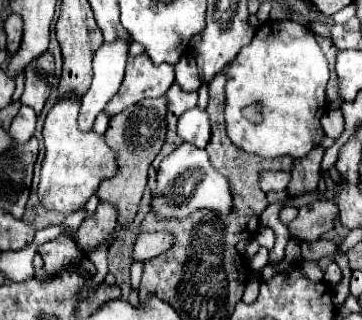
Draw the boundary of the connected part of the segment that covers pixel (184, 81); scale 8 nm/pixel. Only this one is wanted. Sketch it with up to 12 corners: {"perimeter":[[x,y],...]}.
{"perimeter":[[192,55],[176,63],[176,81],[188,92],[198,91],[200,77]]}

